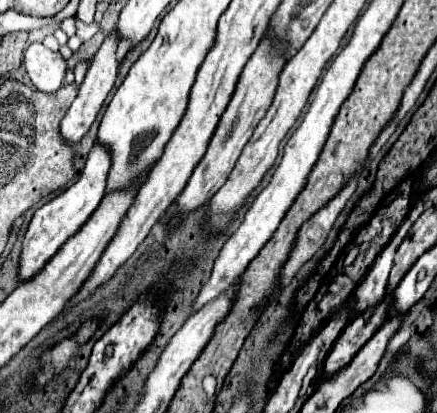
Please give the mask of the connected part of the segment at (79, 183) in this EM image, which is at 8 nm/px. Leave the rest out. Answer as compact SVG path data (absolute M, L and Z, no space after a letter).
M97 141L89 153L89 159L87 159L87 165L85 165L81 177L69 189L65 189L61 195L53 197L51 201L47 201L43 207L39 207L35 211L35 215L27 227L25 239L23 239L23 251L21 251L21 263L19 263L21 281L27 281L29 277L33 277L59 251L59 247L81 229L81 225L97 209L97 205L101 203L101 199L105 195L109 169L111 169L111 151L107 145L101 145Z

